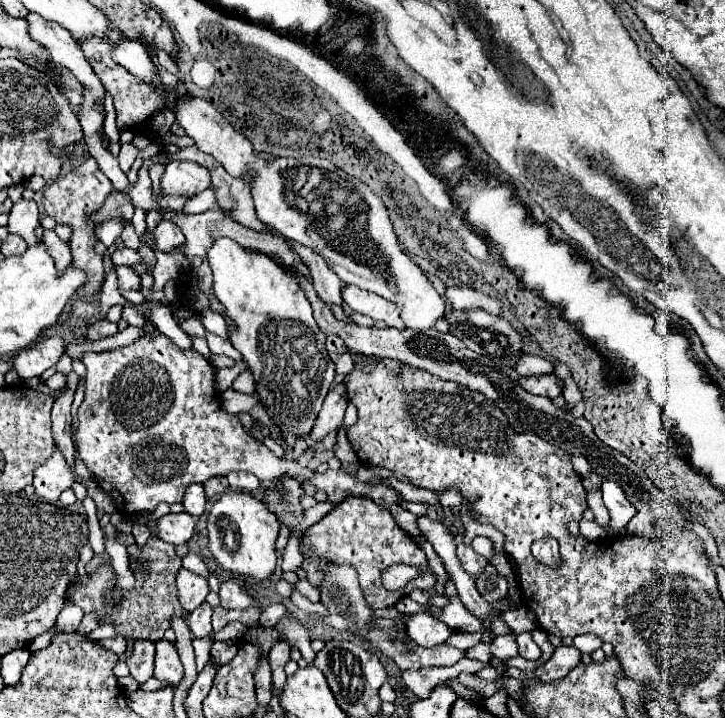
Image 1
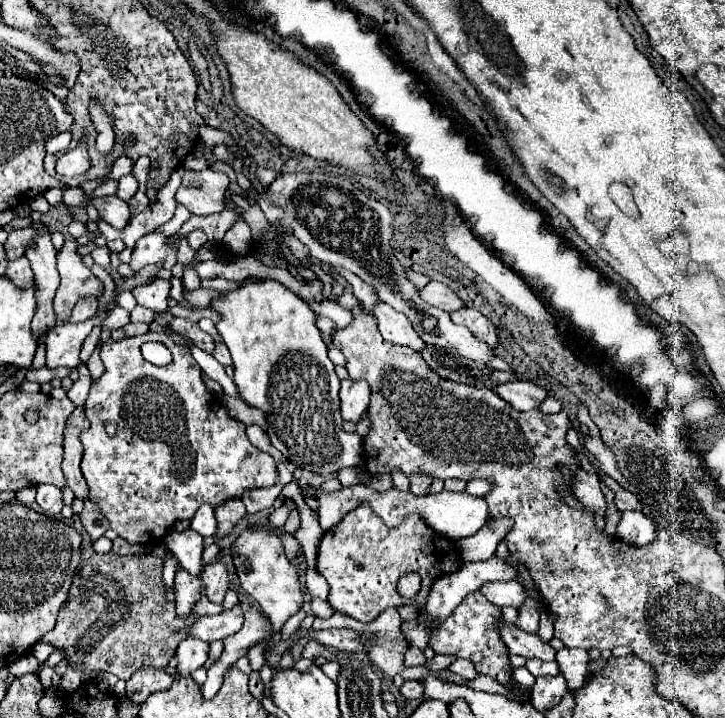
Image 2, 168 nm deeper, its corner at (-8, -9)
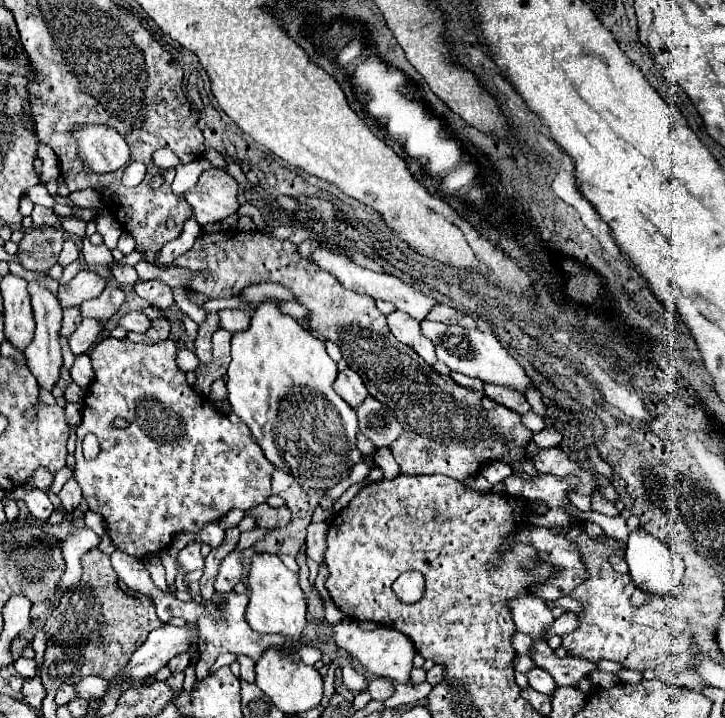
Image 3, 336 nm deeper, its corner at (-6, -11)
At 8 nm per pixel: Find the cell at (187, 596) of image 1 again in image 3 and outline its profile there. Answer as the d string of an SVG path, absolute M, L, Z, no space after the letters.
M233 550L221 564L217 580L215 580L215 590L217 592L231 592L235 584L239 584L243 578L243 564L241 564L241 552Z

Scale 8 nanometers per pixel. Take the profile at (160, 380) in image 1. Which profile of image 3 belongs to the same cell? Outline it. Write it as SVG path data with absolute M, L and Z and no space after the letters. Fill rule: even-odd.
M109 336L109 338L105 338L103 342L99 342L93 348L91 366L93 366L93 372L95 372L95 382L91 384L91 388L89 388L85 400L83 400L83 422L77 428L77 452L75 452L77 462L75 462L75 468L73 468L73 478L81 486L83 496L89 502L89 508L93 512L99 512L105 518L107 534L111 536L117 550L121 550L121 552L125 552L129 556L135 556L137 560L143 560L149 554L157 554L157 552L169 548L175 534L181 534L181 532L197 534L205 524L217 522L229 510L233 510L233 508L249 510L249 508L255 508L255 506L263 504L271 496L271 472L275 470L275 466L263 456L263 450L259 448L259 444L255 444L255 440L253 440L253 436L251 436L251 432L249 432L249 428L245 424L241 424L241 422L233 424L227 416L223 416L215 408L215 404L209 398L199 396L187 384L185 374L175 364L175 344L173 344L173 340L163 340L163 342L157 342L153 346L147 346L147 344L135 344L131 340L117 340L117 338ZM117 416L125 416L129 420L129 426L125 430L113 426L113 420ZM89 432L93 432L97 436L99 444L101 444L101 454L95 460L85 460L83 452L81 452L81 440Z

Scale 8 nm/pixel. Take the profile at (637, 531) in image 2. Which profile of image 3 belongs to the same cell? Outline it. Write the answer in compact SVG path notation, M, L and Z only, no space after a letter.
M639 528L639 530L635 530L635 532L629 534L625 558L627 558L629 570L631 570L631 578L633 578L633 572L635 572L635 586L639 590L643 590L643 592L665 596L665 594L675 592L677 586L683 580L683 572L685 572L683 560L681 558L675 558L675 554L661 540L653 538L643 528Z

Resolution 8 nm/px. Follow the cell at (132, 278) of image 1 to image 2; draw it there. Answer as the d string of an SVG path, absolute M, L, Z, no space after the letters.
M153 280L151 284L137 286L133 290L133 296L139 306L145 306L153 312L165 312L167 298L169 298L169 282L167 280Z

